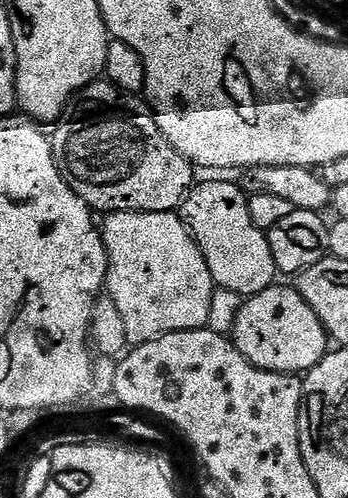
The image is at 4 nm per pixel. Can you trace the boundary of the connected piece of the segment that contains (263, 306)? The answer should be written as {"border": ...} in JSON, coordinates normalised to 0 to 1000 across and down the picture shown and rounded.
{"border":[[[810,568],[701,602],[678,637],[670,683],[718,733],[776,749],[876,753],[899,735],[922,731],[945,707],[945,679],[899,616],[876,608],[856,578],[833,580]]]}

